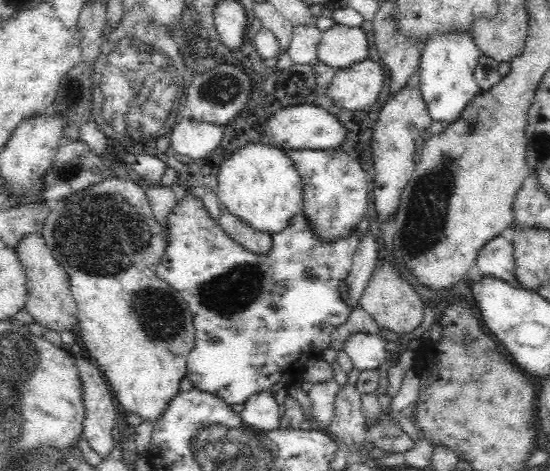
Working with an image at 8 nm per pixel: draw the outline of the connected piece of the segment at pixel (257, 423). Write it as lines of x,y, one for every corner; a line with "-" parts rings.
260,392
248,398
243,405
239,417
246,426
262,431
278,429
280,410
272,394

